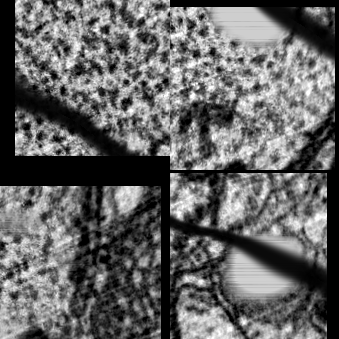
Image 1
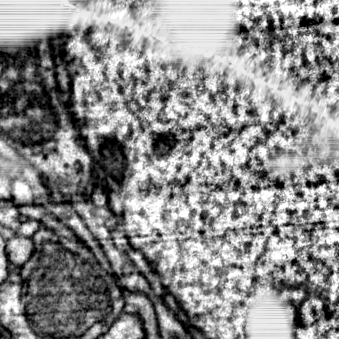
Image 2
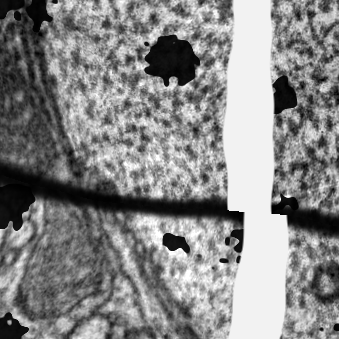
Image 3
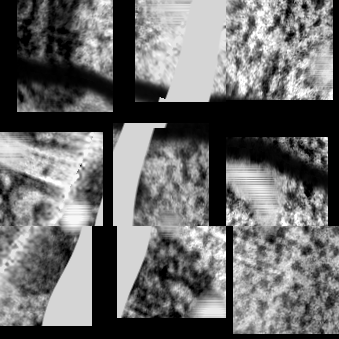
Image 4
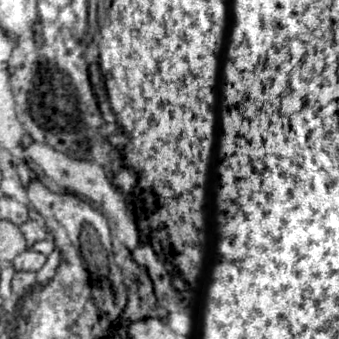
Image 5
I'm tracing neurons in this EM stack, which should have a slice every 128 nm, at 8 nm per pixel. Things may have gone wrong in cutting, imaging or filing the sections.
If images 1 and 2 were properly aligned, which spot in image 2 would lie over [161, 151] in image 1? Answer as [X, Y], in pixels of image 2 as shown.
[172, 142]

